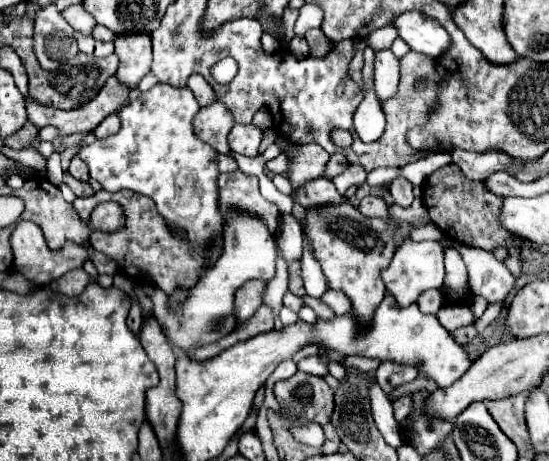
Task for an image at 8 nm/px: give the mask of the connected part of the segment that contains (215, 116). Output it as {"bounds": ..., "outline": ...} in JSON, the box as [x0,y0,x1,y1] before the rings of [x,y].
{"bounds":[193,102,233,154],"outline":[[[213,102],[207,108],[201,108],[193,118],[195,134],[219,154],[231,154],[227,144],[227,134],[231,128],[233,128],[233,116],[219,102]]]}

